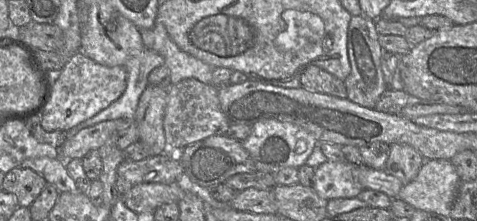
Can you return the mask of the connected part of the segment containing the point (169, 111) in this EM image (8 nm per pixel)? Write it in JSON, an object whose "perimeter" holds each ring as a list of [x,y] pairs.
{"perimeter":[[[183,79],[170,86],[163,124],[166,144],[171,151],[182,151],[192,143],[227,132],[230,124],[221,110],[218,90],[197,79]]]}

